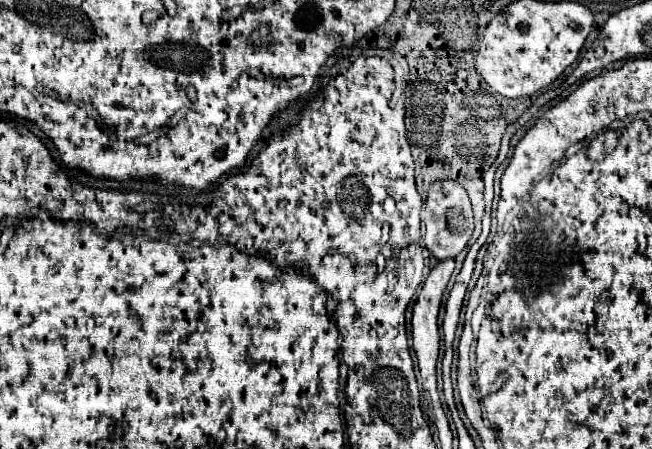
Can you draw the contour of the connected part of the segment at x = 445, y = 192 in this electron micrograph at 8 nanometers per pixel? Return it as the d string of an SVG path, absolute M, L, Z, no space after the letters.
M438 180L432 184L424 204L424 226L426 226L424 244L438 260L456 258L466 248L474 230L474 216L472 216L468 194L458 182Z

